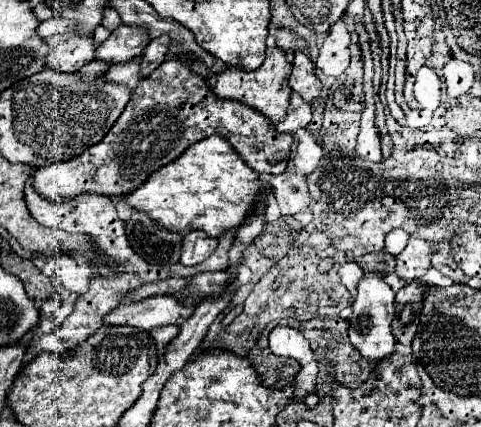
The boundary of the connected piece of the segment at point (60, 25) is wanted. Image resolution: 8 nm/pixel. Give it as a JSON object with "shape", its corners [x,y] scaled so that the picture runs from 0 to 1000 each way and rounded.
{"shape":[[[114,40],[114,44],[85,49],[85,54],[81,54],[81,63],[77,63],[77,82],[81,82],[85,91],[102,91],[102,87],[110,87],[110,82],[119,82],[119,77],[152,73],[152,63],[156,63],[156,59],[152,59],[152,49]]]}

